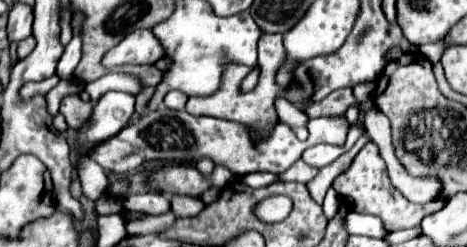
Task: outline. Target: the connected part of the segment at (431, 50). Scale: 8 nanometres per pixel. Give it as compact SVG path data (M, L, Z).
M437 43L437 45L421 45L419 51L431 61L431 63L437 63L441 53L443 53L443 43Z

